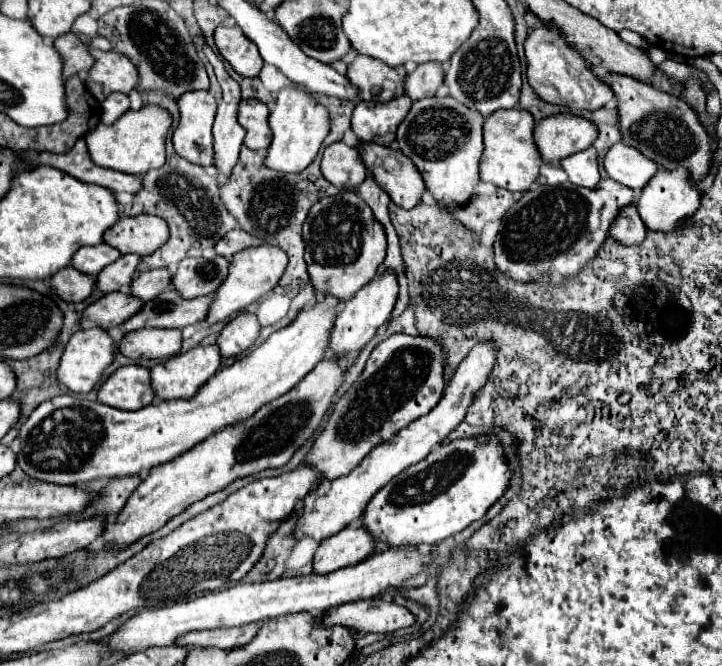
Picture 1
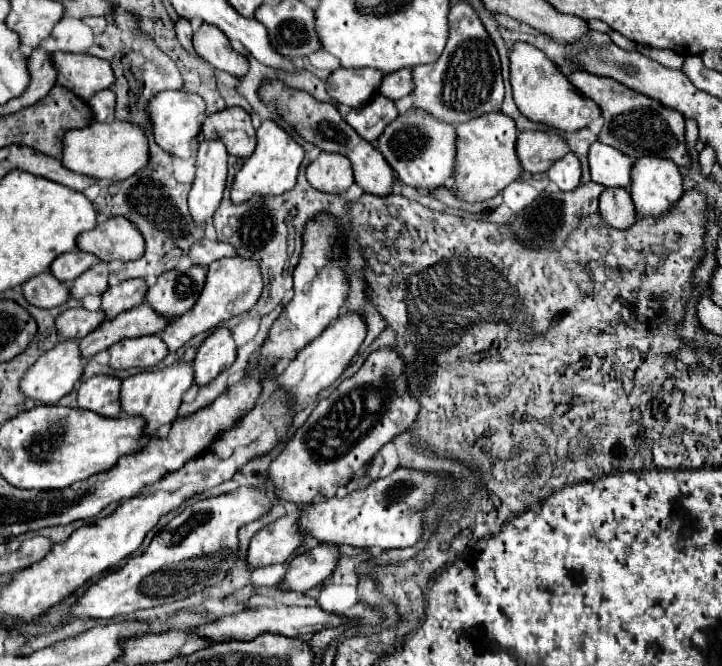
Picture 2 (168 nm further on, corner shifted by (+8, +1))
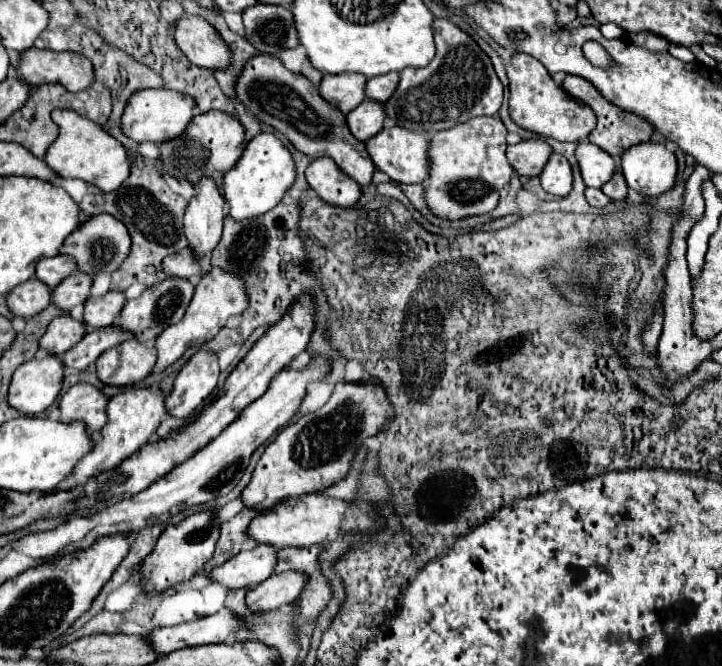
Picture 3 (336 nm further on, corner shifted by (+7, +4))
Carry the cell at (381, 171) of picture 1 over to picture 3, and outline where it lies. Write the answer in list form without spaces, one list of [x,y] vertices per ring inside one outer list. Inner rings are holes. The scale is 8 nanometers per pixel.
[[[251,58],[237,80],[237,96],[261,122],[267,122],[275,130],[285,134],[291,144],[309,158],[329,156],[345,174],[349,174],[361,186],[369,186],[373,182],[373,174],[377,168],[373,166],[365,144],[357,142],[349,132],[343,112],[323,100],[317,88],[303,74],[287,70],[279,58]]]

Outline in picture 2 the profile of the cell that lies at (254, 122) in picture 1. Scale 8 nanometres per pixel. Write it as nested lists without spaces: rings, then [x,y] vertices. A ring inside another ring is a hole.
[[[226,107],[220,113],[212,113],[202,123],[204,139],[218,139],[224,143],[228,155],[246,159],[256,149],[256,129],[250,115],[242,107]]]

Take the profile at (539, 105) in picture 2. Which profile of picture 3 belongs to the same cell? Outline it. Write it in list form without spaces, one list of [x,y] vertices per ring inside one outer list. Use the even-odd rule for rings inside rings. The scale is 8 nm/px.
[[[513,54],[511,64],[507,66],[507,76],[511,92],[509,114],[519,126],[561,142],[579,142],[591,134],[597,122],[593,110],[589,110],[589,106],[583,102],[569,98],[569,94],[565,94],[565,90],[553,82],[541,62],[529,58],[529,54]]]

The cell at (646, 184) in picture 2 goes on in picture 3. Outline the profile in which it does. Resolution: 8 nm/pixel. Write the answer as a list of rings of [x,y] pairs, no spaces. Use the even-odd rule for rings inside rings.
[[[645,142],[637,144],[621,156],[621,172],[627,186],[645,198],[665,194],[677,180],[677,160],[665,144]]]

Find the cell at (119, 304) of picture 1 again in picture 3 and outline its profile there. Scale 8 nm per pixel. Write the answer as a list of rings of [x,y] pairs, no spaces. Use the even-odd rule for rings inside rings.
[[[61,314],[53,318],[53,322],[47,326],[47,332],[39,342],[39,348],[49,350],[51,354],[65,354],[85,336],[85,332],[87,332],[85,322],[75,320],[69,314]]]

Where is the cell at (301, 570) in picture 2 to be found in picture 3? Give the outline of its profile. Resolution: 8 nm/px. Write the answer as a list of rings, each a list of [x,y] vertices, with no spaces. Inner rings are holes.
[[[297,570],[271,574],[265,582],[247,592],[247,606],[253,614],[263,614],[283,604],[291,604],[299,598],[307,582],[309,578],[305,578],[305,574],[297,574]]]

